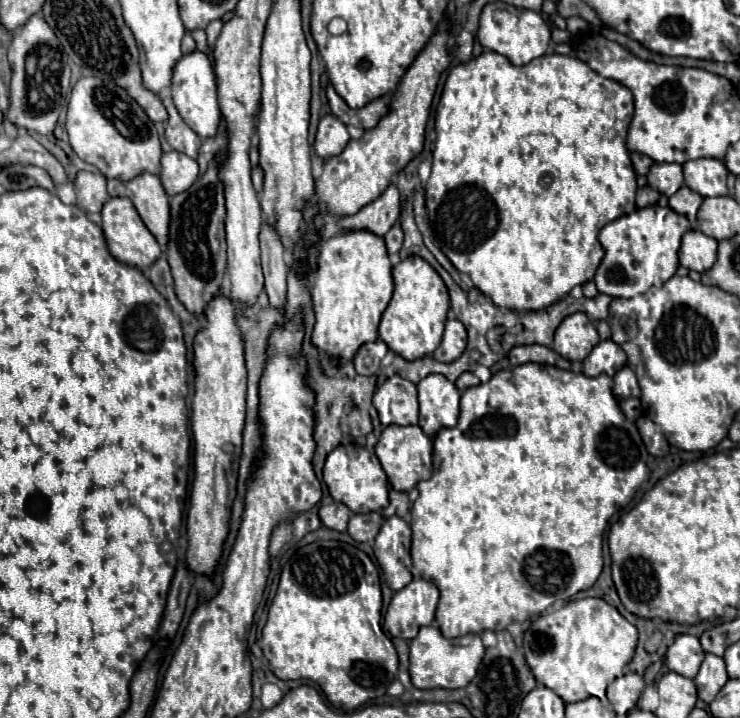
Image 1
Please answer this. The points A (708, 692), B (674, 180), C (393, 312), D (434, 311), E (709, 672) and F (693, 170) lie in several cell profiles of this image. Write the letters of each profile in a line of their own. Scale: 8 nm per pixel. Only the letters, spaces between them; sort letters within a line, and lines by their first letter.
A E
B
C D
F

